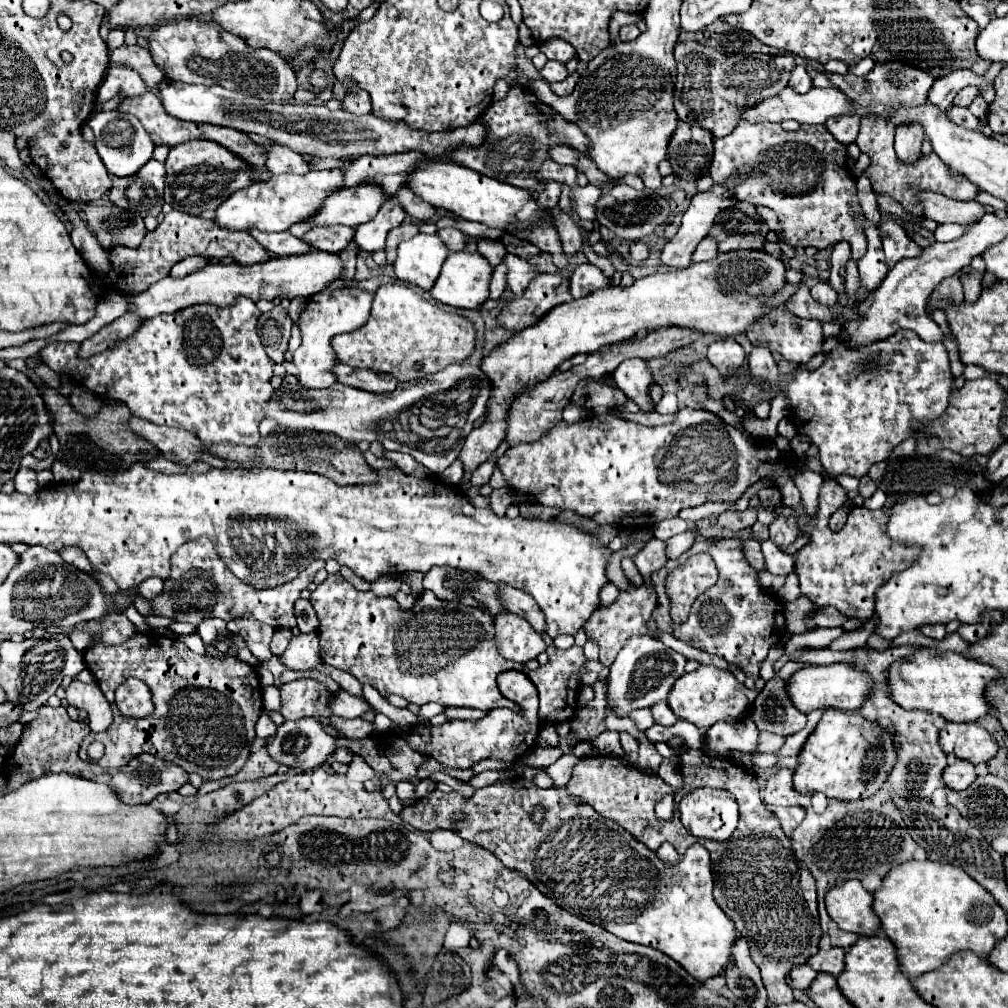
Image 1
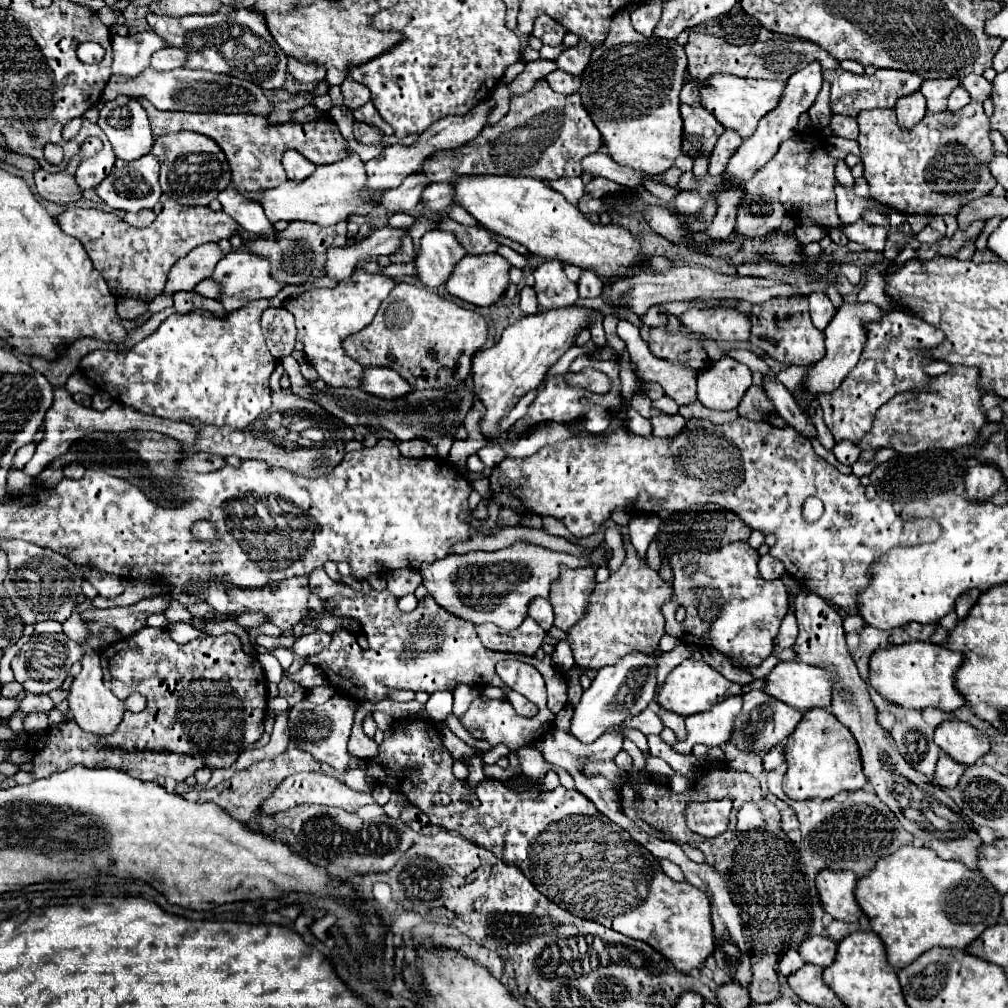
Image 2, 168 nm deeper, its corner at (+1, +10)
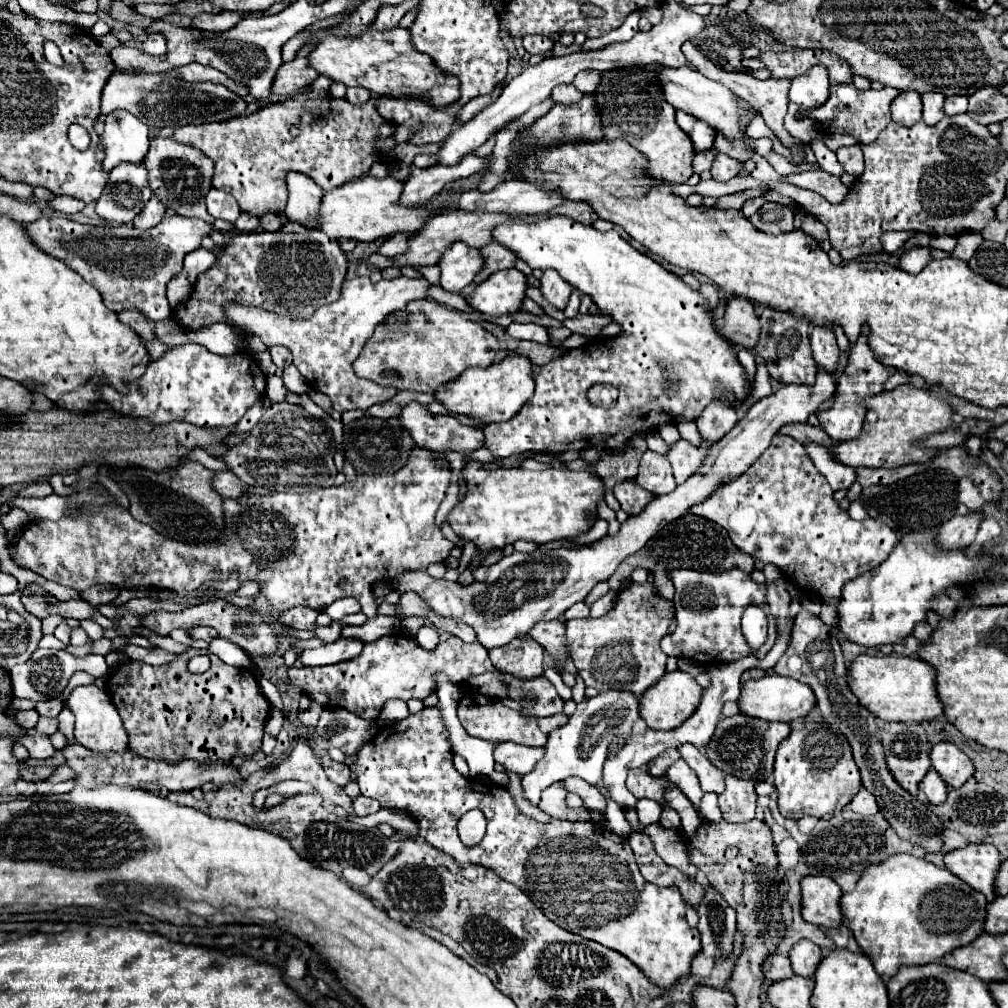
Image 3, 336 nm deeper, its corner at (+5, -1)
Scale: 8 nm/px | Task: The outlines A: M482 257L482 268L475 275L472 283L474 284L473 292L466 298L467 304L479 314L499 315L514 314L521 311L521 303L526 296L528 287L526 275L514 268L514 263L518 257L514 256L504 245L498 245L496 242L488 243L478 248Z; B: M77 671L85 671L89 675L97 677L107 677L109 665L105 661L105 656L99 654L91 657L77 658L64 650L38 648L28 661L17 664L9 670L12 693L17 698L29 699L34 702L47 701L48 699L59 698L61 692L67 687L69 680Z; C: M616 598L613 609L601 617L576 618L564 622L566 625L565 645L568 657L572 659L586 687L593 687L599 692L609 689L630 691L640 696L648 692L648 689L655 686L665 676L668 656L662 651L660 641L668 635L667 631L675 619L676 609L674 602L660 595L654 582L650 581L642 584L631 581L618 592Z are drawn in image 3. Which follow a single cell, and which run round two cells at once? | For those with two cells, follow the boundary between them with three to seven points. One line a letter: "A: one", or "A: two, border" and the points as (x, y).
A: two, border (513, 268), (502, 268), (474, 284)
B: one
C: one

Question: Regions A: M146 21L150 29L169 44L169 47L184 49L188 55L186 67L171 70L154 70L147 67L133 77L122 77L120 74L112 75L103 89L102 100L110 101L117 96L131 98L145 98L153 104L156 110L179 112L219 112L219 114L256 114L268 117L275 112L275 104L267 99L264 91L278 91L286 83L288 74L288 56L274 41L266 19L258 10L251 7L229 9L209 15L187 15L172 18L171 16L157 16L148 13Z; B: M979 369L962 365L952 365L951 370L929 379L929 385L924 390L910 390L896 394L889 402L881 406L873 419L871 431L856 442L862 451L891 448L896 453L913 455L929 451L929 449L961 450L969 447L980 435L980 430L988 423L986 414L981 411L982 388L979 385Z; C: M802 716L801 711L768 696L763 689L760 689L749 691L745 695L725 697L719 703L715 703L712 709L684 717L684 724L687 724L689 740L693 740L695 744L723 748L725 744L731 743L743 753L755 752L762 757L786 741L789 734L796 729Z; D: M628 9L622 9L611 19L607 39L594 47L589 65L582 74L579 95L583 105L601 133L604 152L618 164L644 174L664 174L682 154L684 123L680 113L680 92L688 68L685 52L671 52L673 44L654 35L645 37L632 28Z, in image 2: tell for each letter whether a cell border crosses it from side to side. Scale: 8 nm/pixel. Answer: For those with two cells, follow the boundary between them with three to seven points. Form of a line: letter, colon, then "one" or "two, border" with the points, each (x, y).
A: two, border (187, 66), (233, 74), (241, 79), (255, 82), (263, 91)
B: one
C: two, border (743, 695), (741, 709), (733, 722), (728, 742)
D: one

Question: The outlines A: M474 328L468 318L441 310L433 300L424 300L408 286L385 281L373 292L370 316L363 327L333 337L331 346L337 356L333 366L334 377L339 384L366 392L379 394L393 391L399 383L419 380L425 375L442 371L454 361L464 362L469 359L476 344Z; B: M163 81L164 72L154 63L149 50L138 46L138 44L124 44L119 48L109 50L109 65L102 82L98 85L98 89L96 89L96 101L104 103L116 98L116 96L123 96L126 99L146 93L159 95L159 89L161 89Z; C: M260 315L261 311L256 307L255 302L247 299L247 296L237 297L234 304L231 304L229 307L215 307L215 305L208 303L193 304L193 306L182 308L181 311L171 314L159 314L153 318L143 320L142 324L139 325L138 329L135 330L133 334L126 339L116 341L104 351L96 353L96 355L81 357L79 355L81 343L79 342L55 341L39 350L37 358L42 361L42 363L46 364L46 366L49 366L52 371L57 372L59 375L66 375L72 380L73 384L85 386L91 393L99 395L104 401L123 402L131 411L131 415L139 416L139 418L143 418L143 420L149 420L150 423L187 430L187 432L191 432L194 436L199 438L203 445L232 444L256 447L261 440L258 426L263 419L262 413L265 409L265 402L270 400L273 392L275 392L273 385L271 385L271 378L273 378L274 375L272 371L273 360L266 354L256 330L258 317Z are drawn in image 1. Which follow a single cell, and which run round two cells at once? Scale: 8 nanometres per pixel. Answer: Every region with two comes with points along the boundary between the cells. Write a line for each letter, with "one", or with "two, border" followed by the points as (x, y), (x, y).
A: two, border (337, 361), (339, 360), (358, 368), (385, 371), (398, 383)
B: two, border (109, 63), (118, 63), (132, 68), (148, 86), (156, 82), (160, 83)
C: one

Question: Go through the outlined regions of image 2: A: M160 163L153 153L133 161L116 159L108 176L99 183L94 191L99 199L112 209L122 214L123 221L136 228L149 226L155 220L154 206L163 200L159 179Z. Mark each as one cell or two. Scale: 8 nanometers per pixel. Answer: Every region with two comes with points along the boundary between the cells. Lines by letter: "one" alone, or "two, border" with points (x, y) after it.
A: two, border (152, 209), (141, 208), (134, 212), (128, 211), (122, 214)

